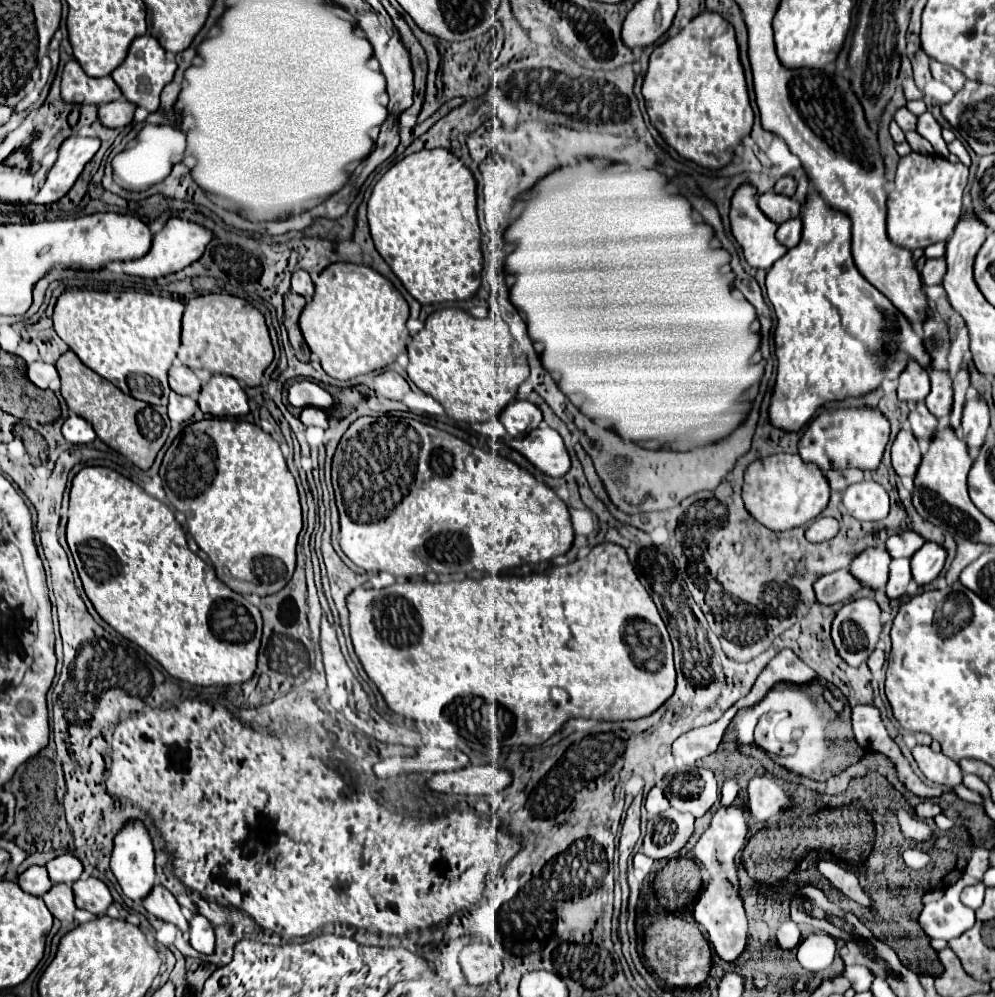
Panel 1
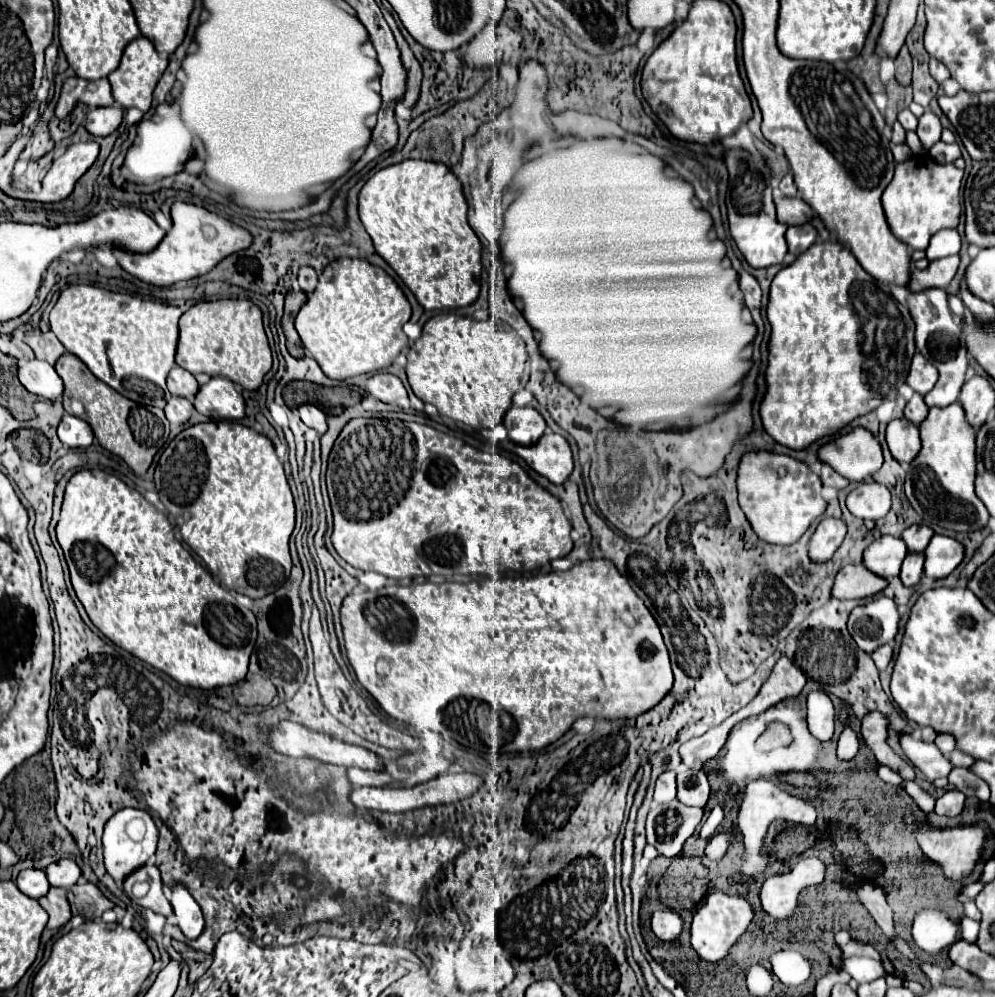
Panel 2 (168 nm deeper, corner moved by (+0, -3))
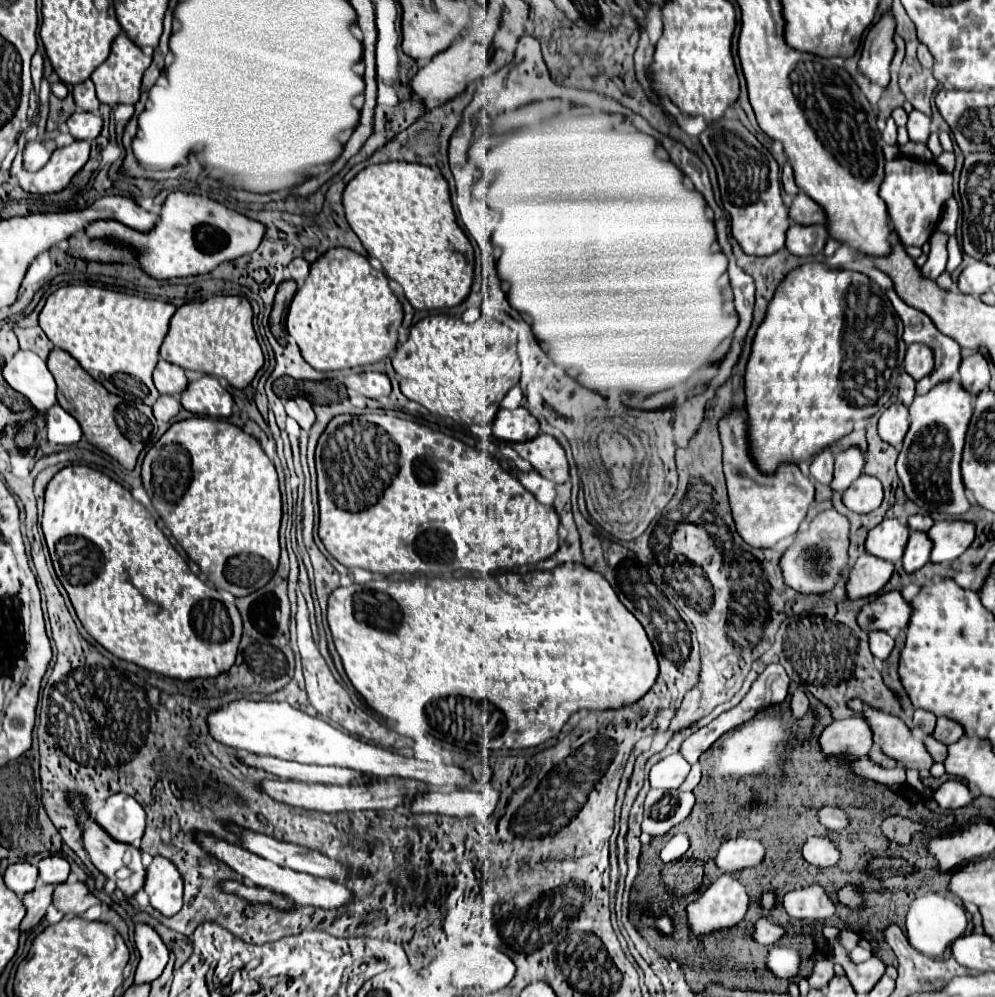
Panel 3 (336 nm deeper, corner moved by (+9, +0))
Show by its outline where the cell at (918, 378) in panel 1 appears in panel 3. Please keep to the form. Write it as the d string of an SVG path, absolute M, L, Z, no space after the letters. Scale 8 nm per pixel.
M911 344L905 356L905 372L917 382L931 374L933 370L933 354L925 344Z

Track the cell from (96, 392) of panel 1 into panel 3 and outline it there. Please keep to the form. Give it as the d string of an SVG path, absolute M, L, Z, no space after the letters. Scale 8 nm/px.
M53 348L51 354L49 354L49 360L47 360L47 366L49 366L49 370L51 370L51 374L57 382L61 406L81 424L83 436L93 446L97 446L99 450L103 450L111 458L115 458L123 468L133 470L135 464L137 464L137 458L139 458L141 450L145 448L145 444L151 436L151 430L153 430L151 408L141 406L141 404L129 404L127 400L107 392L65 350Z

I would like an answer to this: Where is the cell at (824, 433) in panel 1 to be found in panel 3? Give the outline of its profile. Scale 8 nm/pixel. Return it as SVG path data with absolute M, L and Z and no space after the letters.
M849 446L847 450L835 454L835 476L831 482L831 488L835 492L843 492L853 484L861 474L865 466L865 454L859 446Z

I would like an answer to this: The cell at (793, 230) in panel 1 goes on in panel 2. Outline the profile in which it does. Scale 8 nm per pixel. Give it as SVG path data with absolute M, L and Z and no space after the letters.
M806 223L806 225L794 225L786 231L786 241L788 241L788 249L790 249L790 255L798 257L802 255L806 249L810 249L810 245L816 243L816 227Z

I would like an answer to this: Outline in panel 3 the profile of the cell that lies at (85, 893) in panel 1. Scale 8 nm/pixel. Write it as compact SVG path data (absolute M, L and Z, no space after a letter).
M63 882L53 892L53 906L57 906L57 910L61 910L63 914L81 916L87 908L95 904L99 904L99 900L89 892L89 888L83 882L75 882L75 884Z

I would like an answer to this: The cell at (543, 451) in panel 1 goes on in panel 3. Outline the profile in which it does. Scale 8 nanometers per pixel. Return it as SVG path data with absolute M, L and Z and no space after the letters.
M539 434L529 442L509 444L523 460L527 460L543 478L563 484L569 478L569 464L563 446L549 434Z

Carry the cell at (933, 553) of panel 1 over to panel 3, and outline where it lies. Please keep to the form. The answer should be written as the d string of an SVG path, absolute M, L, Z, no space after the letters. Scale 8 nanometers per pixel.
M937 522L927 532L933 542L931 562L933 564L951 564L955 562L973 542L975 526L971 522Z

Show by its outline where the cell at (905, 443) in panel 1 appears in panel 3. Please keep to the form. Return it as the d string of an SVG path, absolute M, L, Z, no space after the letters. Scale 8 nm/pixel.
M901 402L891 404L881 414L877 430L879 430L881 440L885 440L887 444L893 444L895 448L899 448L905 434L907 434L907 430L909 430L909 410Z

